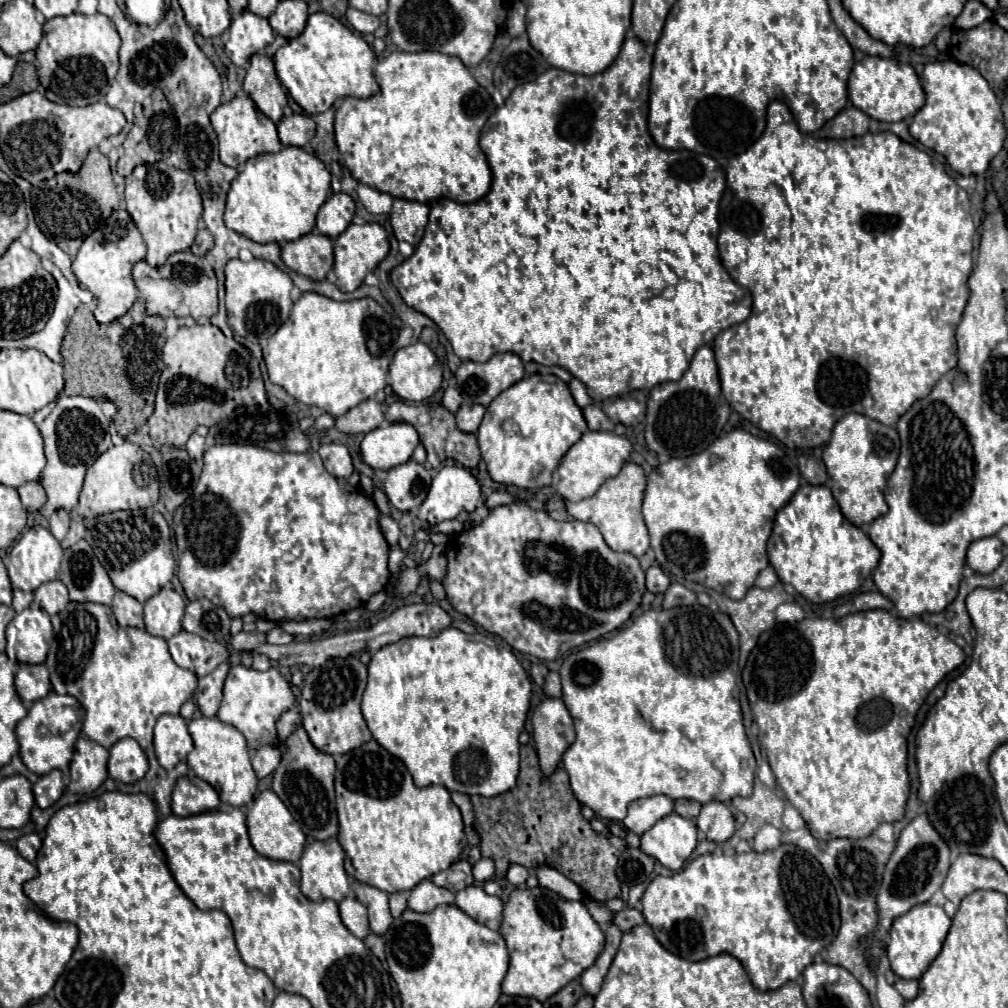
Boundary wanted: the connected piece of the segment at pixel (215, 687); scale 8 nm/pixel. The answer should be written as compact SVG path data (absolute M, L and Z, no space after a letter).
M222 663L222 665L216 667L216 671L198 679L196 701L198 701L198 709L202 711L204 717L216 717L216 713L218 713L218 707L220 707L220 701L222 701L220 689L224 685L228 669L230 669L230 665Z

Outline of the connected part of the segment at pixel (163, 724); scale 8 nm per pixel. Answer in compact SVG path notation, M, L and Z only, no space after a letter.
M162 715L156 721L156 727L154 727L154 751L156 751L158 763L164 769L172 769L176 763L186 761L186 755L192 751L192 747L194 745L192 745L192 737L188 733L188 725L180 715Z

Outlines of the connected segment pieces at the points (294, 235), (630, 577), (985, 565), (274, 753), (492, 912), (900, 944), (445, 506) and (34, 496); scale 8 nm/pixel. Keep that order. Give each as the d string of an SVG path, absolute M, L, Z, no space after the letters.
M300 147L262 153L248 159L244 171L232 181L225 203L224 223L228 229L256 243L296 241L314 229L316 213L330 193L330 173L314 153Z
M526 503L490 509L482 523L452 537L444 555L448 567L442 585L450 605L488 633L502 637L512 649L542 661L552 661L564 649L590 643L618 629L628 621L646 593L644 571L638 559L632 553L612 551L596 525L576 519L562 523L546 511L530 509Z
M984 537L970 543L966 553L966 565L980 575L992 573L992 569L996 569L996 565L1000 565L1002 559L1004 545L996 537Z
M264 745L250 753L250 761L252 761L252 767L254 767L258 779L264 779L276 771L276 765L280 763L280 749L278 749L278 745L274 745L274 747Z
M470 885L468 889L462 889L456 893L456 905L468 913L472 919L478 919L482 925L498 931L502 921L504 903L500 897L492 897L484 893L480 885Z
M922 903L912 907L908 913L894 919L890 929L890 941L886 947L890 967L900 979L920 979L924 971L930 967L930 963L936 959L936 955L942 949L942 943L950 929L950 917L944 913L942 907Z
M444 465L432 479L428 497L418 507L416 515L418 515L418 519L426 521L428 525L438 525L446 519L456 519L458 513L462 513L462 511L468 511L468 513L474 511L478 501L480 501L480 485L478 485L476 477L462 465Z
M38 481L24 483L22 487L18 487L18 493L20 493L22 505L24 505L26 511L34 513L34 511L38 511L46 503L46 491L44 491L44 487Z

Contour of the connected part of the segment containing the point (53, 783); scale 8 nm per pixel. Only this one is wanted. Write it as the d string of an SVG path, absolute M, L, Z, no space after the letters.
M52 771L48 775L42 775L38 779L38 783L34 785L34 797L40 809L48 809L50 805L54 805L62 791L66 789L66 778L62 771Z

